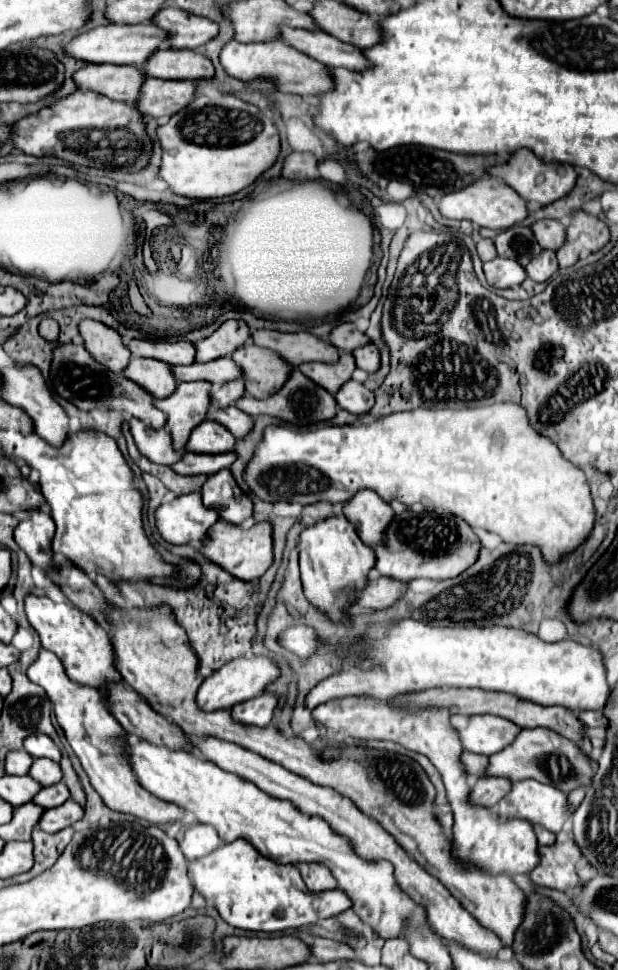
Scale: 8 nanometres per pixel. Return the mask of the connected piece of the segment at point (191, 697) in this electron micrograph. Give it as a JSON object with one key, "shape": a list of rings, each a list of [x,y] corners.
{"shape":[[[114,606],[108,620],[114,628],[112,644],[118,656],[118,672],[158,714],[170,718],[190,736],[214,736],[234,742],[278,762],[286,770],[304,776],[318,786],[330,786],[350,798],[364,814],[376,818],[426,872],[436,876],[484,928],[496,932],[504,946],[512,944],[514,932],[524,920],[524,892],[506,874],[488,876],[488,872],[466,872],[466,868],[450,856],[450,838],[444,836],[434,814],[436,788],[416,760],[404,754],[364,748],[358,744],[346,744],[338,750],[334,760],[322,760],[322,756],[314,752],[314,746],[304,738],[286,738],[274,726],[246,728],[246,724],[238,724],[230,716],[230,710],[224,708],[218,712],[202,712],[196,704],[196,692],[200,688],[198,658],[190,648],[186,632],[174,622],[168,606],[160,606],[158,610],[122,610]]]}

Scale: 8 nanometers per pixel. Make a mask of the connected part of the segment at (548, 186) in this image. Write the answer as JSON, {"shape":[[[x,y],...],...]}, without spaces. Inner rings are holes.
{"shape":[[[518,150],[512,154],[510,162],[504,164],[504,166],[496,166],[490,176],[494,178],[504,178],[504,182],[508,186],[512,186],[524,200],[528,202],[538,202],[542,206],[546,204],[552,204],[560,198],[564,198],[566,194],[572,192],[574,184],[576,184],[576,170],[570,166],[570,164],[562,164],[562,162],[542,162],[538,160],[530,150]]]}

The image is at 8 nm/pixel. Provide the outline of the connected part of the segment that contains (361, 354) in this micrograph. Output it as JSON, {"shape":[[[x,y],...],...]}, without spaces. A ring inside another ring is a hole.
{"shape":[[[366,344],[362,348],[356,348],[354,358],[356,358],[356,366],[368,374],[372,374],[380,368],[380,350],[374,344]]]}

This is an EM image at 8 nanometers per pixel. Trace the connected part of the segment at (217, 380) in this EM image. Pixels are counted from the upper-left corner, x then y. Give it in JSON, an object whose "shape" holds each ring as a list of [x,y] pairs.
{"shape":[[[218,358],[206,364],[190,364],[190,366],[174,366],[174,376],[178,382],[192,382],[192,380],[206,380],[212,384],[228,384],[230,380],[242,378],[242,368],[234,364],[234,360]]]}

